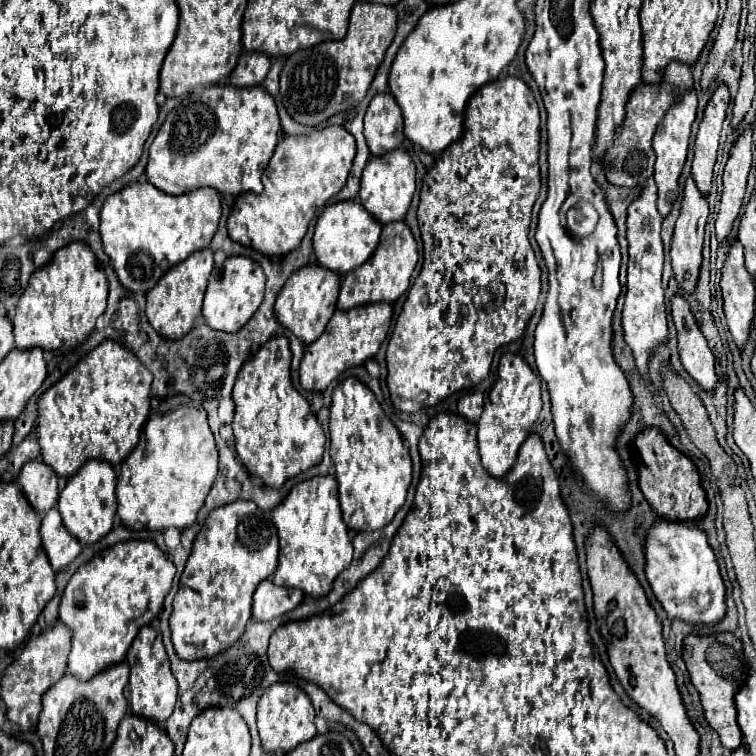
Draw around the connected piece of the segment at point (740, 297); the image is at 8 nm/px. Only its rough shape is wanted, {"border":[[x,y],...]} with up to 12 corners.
{"border":[[743,245],[727,251],[719,285],[735,343],[743,347],[755,315],[753,277]]}

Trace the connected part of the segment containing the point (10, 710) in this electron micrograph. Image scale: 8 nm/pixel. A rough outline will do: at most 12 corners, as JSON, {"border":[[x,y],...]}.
{"border":[[65,625],[31,635],[5,671],[1,699],[21,731],[65,675]]}

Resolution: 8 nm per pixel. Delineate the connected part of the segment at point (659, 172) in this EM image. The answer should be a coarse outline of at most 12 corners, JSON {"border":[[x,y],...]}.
{"border":[[689,89],[657,125],[657,209],[679,193],[697,93]]}

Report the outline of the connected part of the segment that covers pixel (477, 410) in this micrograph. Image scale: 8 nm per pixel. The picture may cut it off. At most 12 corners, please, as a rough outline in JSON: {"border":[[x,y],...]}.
{"border":[[481,393],[459,399],[459,415],[477,421],[483,409]]}

